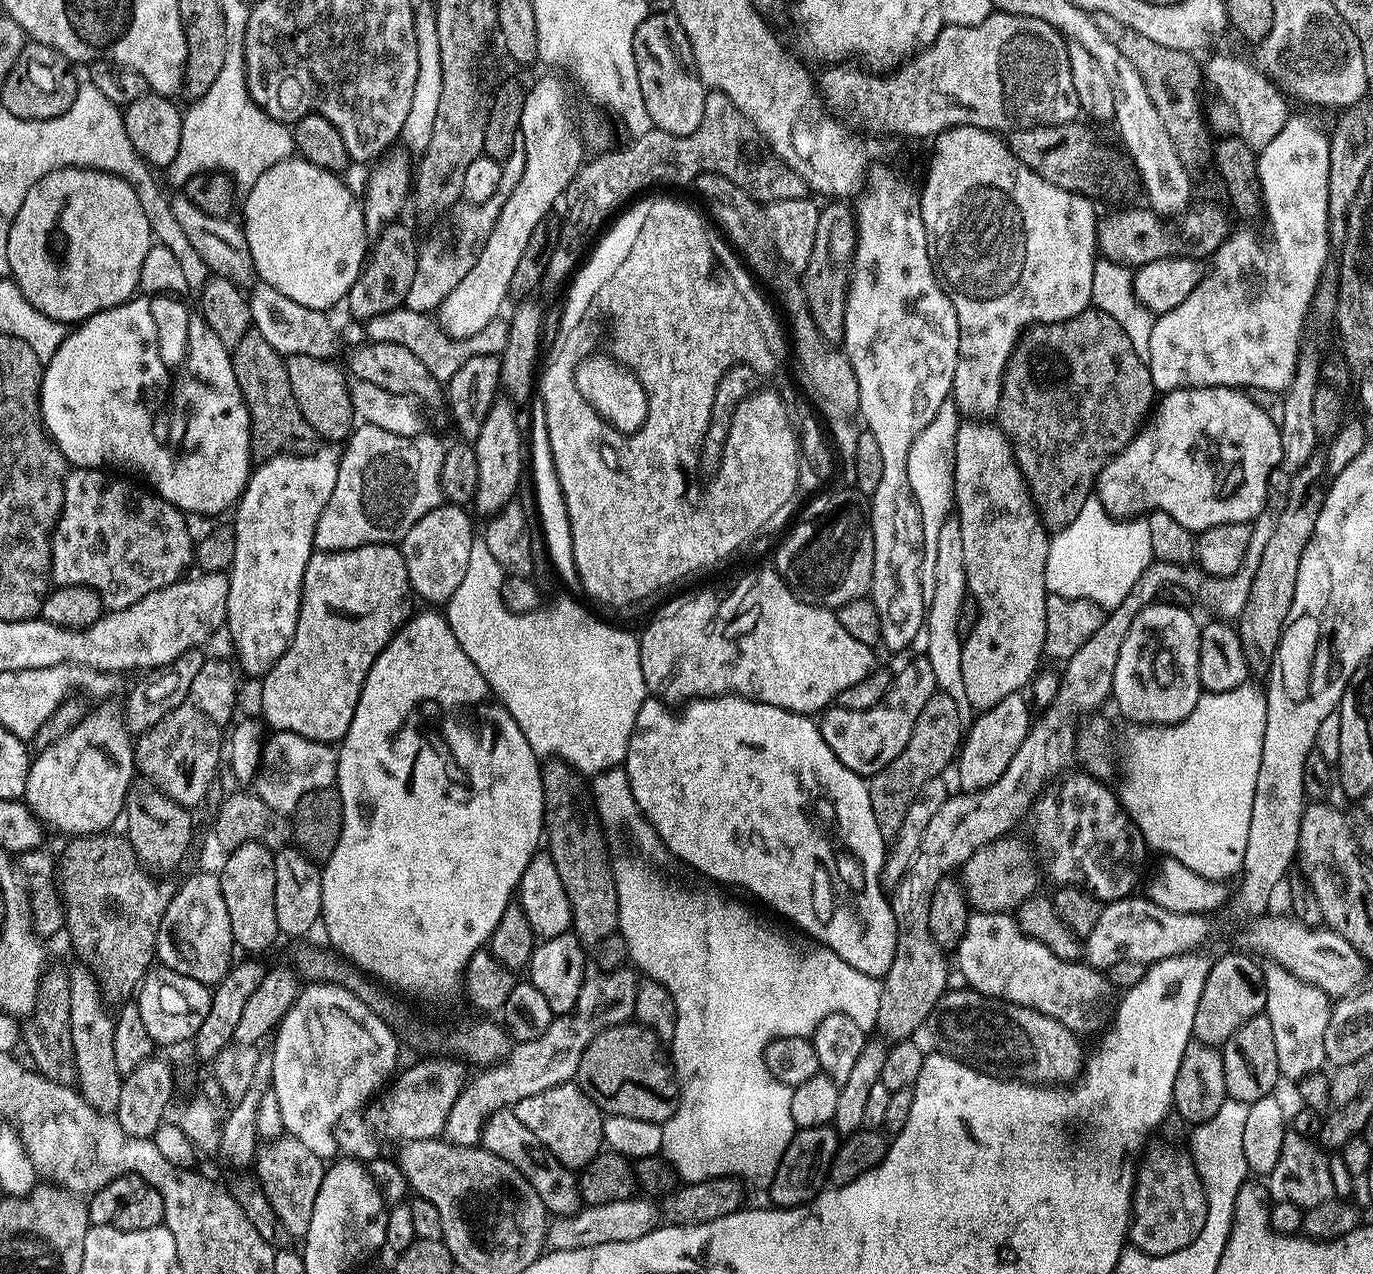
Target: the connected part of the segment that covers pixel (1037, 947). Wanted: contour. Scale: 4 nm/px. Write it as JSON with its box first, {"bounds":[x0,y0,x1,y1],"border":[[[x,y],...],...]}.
{"bounds":[954,911,1114,1033],"border":[[[973,911],[954,952],[955,967],[966,974],[971,991],[1006,1004],[1038,1010],[1074,1033],[1099,1033],[1113,1015],[1114,989],[1107,975],[1086,962],[1063,960],[1058,954],[1050,954],[1042,942],[1023,932],[1015,915]]]}

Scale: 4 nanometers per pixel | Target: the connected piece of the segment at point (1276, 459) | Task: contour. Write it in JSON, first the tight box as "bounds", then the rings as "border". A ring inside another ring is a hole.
{"bounds":[1094,388,1282,534],"border":[[[1176,388],[1155,401],[1154,411],[1136,437],[1109,460],[1096,477],[1094,496],[1117,518],[1165,511],[1175,521],[1199,534],[1223,524],[1248,524],[1264,511],[1272,471],[1282,464],[1280,429],[1239,388]]]}

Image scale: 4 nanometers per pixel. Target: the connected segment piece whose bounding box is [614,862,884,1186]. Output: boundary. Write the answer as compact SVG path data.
M620 862L615 865L615 872L626 872L624 876L616 876L616 889L618 890L618 935L626 942L629 961L649 980L657 980L674 998L676 1007L676 1025L670 1037L672 1052L670 1063L676 1073L676 1082L680 1085L680 1101L676 1104L674 1114L662 1125L662 1146L660 1151L664 1160L671 1165L672 1171L685 1185L701 1183L709 1177L735 1177L749 1184L767 1185L776 1173L778 1162L790 1146L793 1136L798 1129L794 1118L790 1118L790 1098L792 1089L787 1088L778 1078L766 1070L764 1051L771 1040L780 1036L807 1036L811 1037L813 1030L830 1014L846 1014L846 1018L854 1018L864 1033L868 1034L876 1027L878 1006L882 1002L883 983L870 974L862 974L862 970L854 970L850 962L842 962L838 954L834 954L823 946L812 946L809 952L800 953L786 937L772 928L760 924L756 916L744 904L728 905L720 896L712 892L691 892L688 888L674 888L652 872L648 864Z

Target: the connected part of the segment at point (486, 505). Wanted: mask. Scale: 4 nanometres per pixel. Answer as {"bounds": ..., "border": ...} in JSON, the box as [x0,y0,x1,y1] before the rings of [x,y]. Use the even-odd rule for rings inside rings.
{"bounds":[474,398,526,518],"border":[[[497,398],[482,422],[482,431],[474,441],[478,454],[478,490],[474,501],[477,517],[491,518],[501,512],[505,506],[513,503],[519,493],[522,473],[526,468],[526,440],[522,435],[522,420],[516,417],[517,405],[507,398]]]}

